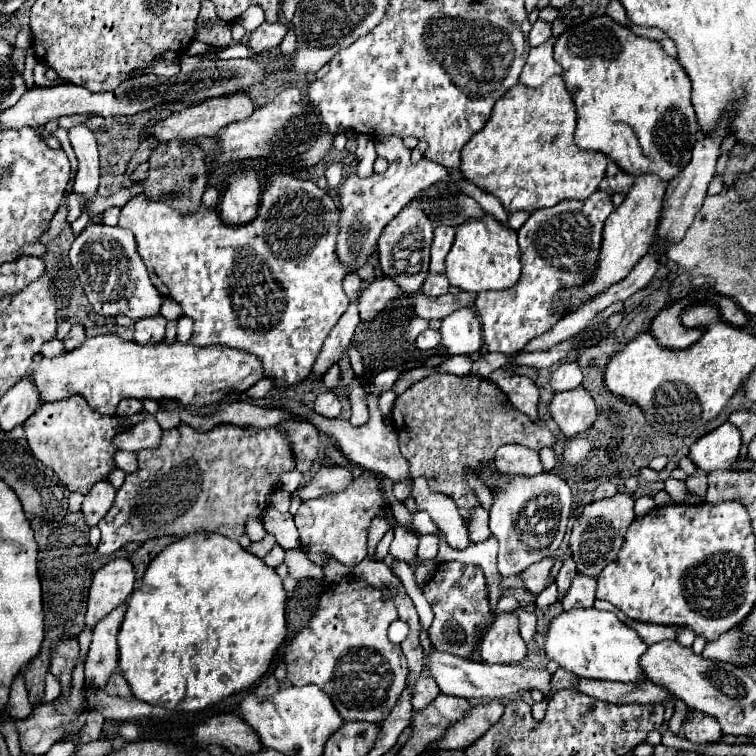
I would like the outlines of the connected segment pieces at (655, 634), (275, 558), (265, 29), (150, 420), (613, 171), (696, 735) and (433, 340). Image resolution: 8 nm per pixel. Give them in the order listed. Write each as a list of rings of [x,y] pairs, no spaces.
[[[615,607],[611,609],[617,613],[617,617],[631,629],[637,631],[637,635],[647,641],[647,645],[657,643],[661,639],[677,639],[677,627],[675,625],[659,625],[659,623],[641,623],[641,621],[633,621],[627,615],[623,615],[621,611],[617,611]]]
[[[275,545],[275,547],[265,555],[263,561],[265,561],[269,567],[279,567],[279,565],[283,563],[283,555],[285,555],[285,549],[279,547],[279,545]]]
[[[265,21],[261,27],[257,27],[255,31],[249,33],[249,47],[255,53],[267,51],[271,47],[277,47],[281,43],[281,39],[285,37],[285,33],[287,33],[287,25]]]
[[[145,413],[143,421],[139,421],[137,425],[125,429],[123,433],[119,433],[113,443],[125,451],[137,451],[137,449],[153,449],[159,445],[161,439],[161,427],[155,421],[153,413]]]
[[[609,161],[607,165],[607,179],[609,179],[609,185],[615,193],[627,193],[631,187],[633,187],[633,177],[625,171],[621,171],[619,165],[615,165],[613,161]]]
[[[693,711],[687,717],[687,727],[685,727],[685,737],[695,743],[695,745],[705,745],[705,743],[717,743],[721,737],[721,727],[719,721],[713,715],[705,715],[701,711]]]
[[[425,329],[425,331],[419,333],[419,337],[417,337],[417,347],[429,351],[429,349],[435,349],[435,347],[439,345],[439,341],[441,341],[441,337],[439,337],[437,331],[433,331],[433,329]]]

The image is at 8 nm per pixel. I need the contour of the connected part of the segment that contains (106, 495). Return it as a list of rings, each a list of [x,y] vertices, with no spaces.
[[[107,479],[105,481],[97,481],[89,489],[89,493],[85,493],[81,511],[83,511],[83,517],[85,517],[89,527],[97,525],[107,515],[107,511],[113,505],[113,499],[115,499],[115,487]]]

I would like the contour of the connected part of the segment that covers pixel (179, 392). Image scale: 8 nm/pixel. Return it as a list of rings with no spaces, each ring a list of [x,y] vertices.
[[[119,335],[89,337],[83,345],[69,351],[65,357],[43,359],[29,367],[41,401],[61,401],[71,395],[83,395],[89,407],[103,415],[113,415],[121,399],[175,399],[187,407],[220,403],[233,391],[247,391],[263,377],[263,367],[257,357],[247,351],[225,345],[197,347],[191,341],[159,341],[139,345],[125,341]]]

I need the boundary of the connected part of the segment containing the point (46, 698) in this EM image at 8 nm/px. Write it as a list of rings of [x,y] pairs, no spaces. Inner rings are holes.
[[[47,673],[47,675],[45,675],[45,695],[43,695],[41,703],[51,703],[51,701],[55,701],[55,699],[59,697],[59,693],[61,693],[59,681],[57,681],[51,673]]]

